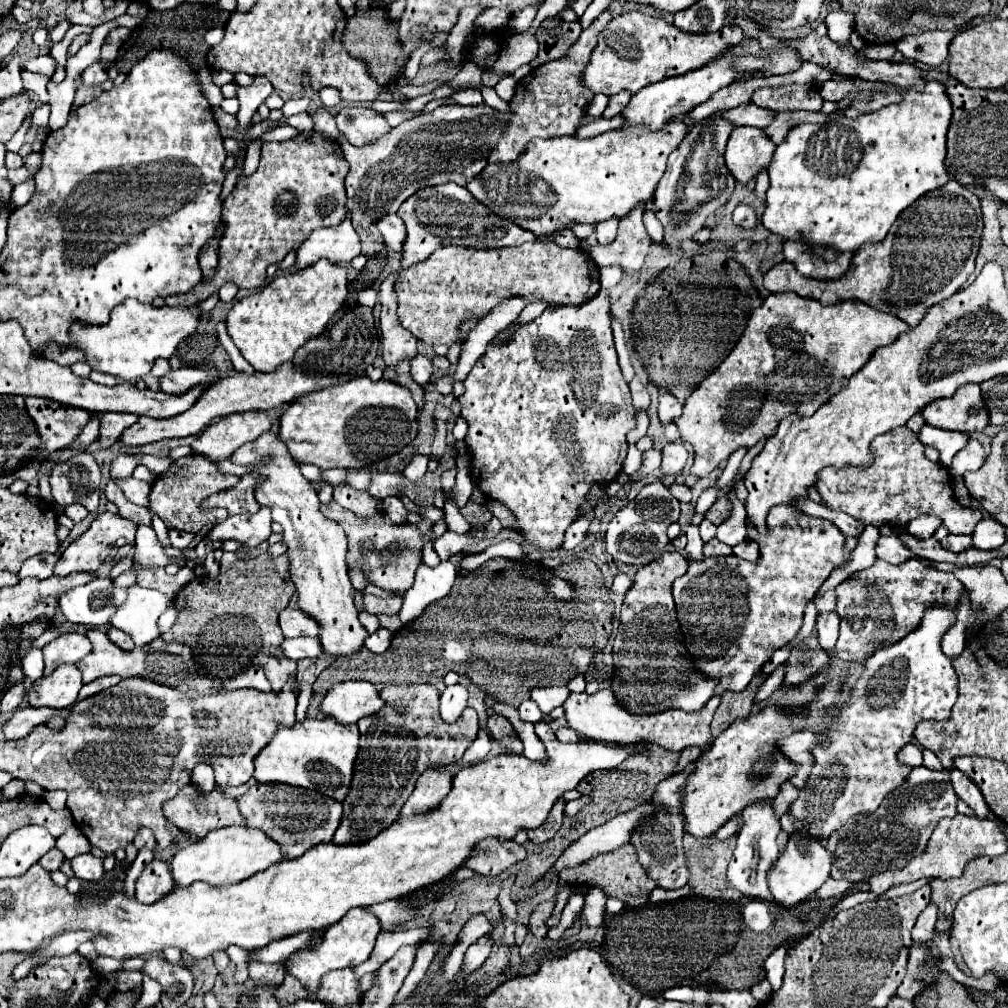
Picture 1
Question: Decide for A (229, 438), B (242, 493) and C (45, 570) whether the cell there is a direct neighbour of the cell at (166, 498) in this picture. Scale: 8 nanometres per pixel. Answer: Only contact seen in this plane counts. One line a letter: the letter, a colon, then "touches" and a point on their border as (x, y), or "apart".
A: touches (205, 457)
B: touches (215, 493)
C: apart

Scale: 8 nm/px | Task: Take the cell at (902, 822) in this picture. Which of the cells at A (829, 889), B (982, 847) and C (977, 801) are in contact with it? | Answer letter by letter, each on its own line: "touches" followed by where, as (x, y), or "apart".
A: touches (841, 877)
B: touches (916, 856)
C: touches (952, 786)

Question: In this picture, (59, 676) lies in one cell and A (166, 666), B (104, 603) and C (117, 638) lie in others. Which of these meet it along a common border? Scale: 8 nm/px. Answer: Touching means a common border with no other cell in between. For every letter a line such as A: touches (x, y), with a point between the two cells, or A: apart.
A: touches (80, 672)
B: apart
C: apart

